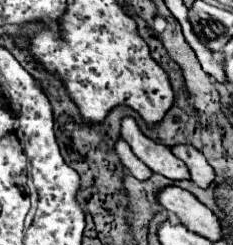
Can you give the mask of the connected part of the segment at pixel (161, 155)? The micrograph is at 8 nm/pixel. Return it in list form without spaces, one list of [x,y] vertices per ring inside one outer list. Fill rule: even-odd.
[[[125,117],[123,119],[123,127],[121,127],[121,137],[129,143],[131,151],[153,171],[159,173],[171,181],[181,181],[181,179],[191,179],[187,165],[181,163],[181,159],[177,159],[169,147],[159,145],[155,141],[151,141],[149,137],[145,137],[135,119]]]

